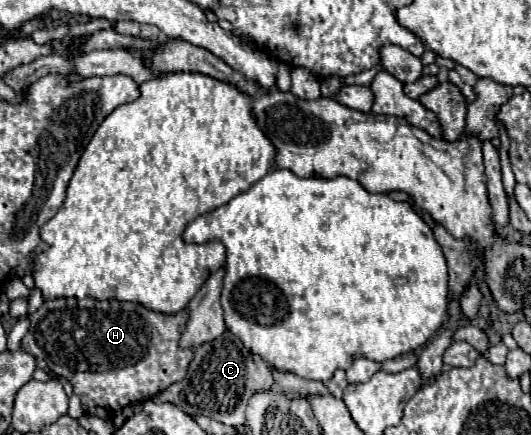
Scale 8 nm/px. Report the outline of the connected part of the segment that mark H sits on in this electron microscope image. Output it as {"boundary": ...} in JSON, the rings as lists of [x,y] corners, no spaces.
{"boundary":[[[94,298],[44,300],[30,316],[22,350],[44,358],[54,374],[68,378],[86,414],[112,418],[124,406],[150,400],[186,376],[192,350],[178,344],[186,322],[188,308],[176,314],[162,314],[138,302]]]}

